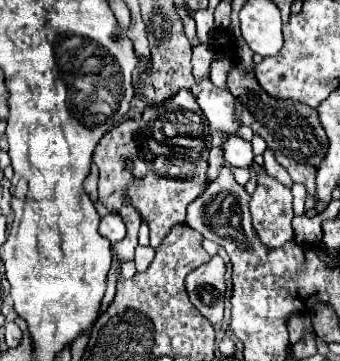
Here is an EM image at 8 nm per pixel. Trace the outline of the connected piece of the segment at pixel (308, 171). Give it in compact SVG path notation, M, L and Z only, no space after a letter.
M275 152L275 158L279 160L281 166L285 166L285 170L291 174L293 182L303 182L307 186L307 192L311 196L315 196L315 168L311 164L305 164L305 162L297 162L293 158L287 158L285 154L279 154Z

